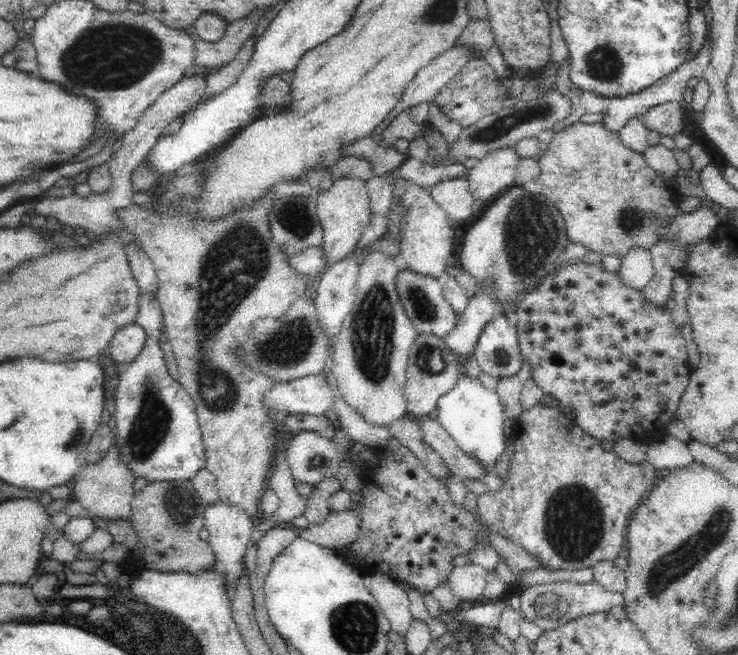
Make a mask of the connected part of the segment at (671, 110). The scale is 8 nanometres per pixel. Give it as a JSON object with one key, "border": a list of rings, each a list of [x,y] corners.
{"border":[[[670,101],[649,108],[643,116],[646,128],[656,130],[661,136],[672,136],[684,130],[685,105],[680,102]]]}

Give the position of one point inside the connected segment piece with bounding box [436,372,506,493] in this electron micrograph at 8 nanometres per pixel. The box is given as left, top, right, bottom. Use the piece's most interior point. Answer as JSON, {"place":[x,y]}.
{"place":[471,414]}

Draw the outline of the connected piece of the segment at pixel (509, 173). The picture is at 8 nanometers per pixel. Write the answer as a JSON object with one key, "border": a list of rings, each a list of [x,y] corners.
{"border":[[[514,146],[504,147],[499,152],[487,154],[469,170],[466,179],[478,205],[516,186],[520,159]]]}

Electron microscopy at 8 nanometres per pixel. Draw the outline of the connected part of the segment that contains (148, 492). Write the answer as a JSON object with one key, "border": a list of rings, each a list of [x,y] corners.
{"border":[[[191,480],[150,482],[133,496],[130,519],[141,543],[141,562],[146,568],[162,572],[188,572],[214,567],[215,554],[208,543],[198,537],[205,527],[205,503]]]}

